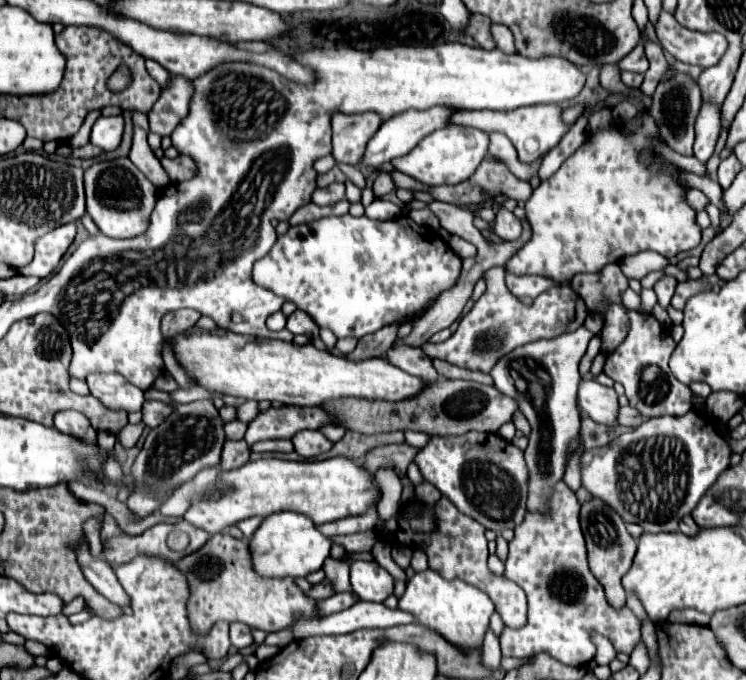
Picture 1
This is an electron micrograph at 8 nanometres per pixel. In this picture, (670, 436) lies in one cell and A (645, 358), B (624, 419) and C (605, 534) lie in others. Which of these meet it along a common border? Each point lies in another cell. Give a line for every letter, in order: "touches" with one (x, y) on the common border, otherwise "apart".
A: touches (669, 414)
B: touches (637, 426)
C: touches (610, 506)

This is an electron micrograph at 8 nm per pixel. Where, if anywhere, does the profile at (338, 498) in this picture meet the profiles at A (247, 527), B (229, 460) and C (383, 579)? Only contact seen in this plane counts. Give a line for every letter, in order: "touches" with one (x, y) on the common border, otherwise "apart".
A: touches (249, 517)
B: touches (235, 468)
C: apart

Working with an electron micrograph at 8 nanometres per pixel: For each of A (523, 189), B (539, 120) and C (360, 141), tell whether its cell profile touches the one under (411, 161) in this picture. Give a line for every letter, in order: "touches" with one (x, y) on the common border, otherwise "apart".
A: touches (462, 181)
B: touches (468, 127)
C: apart

